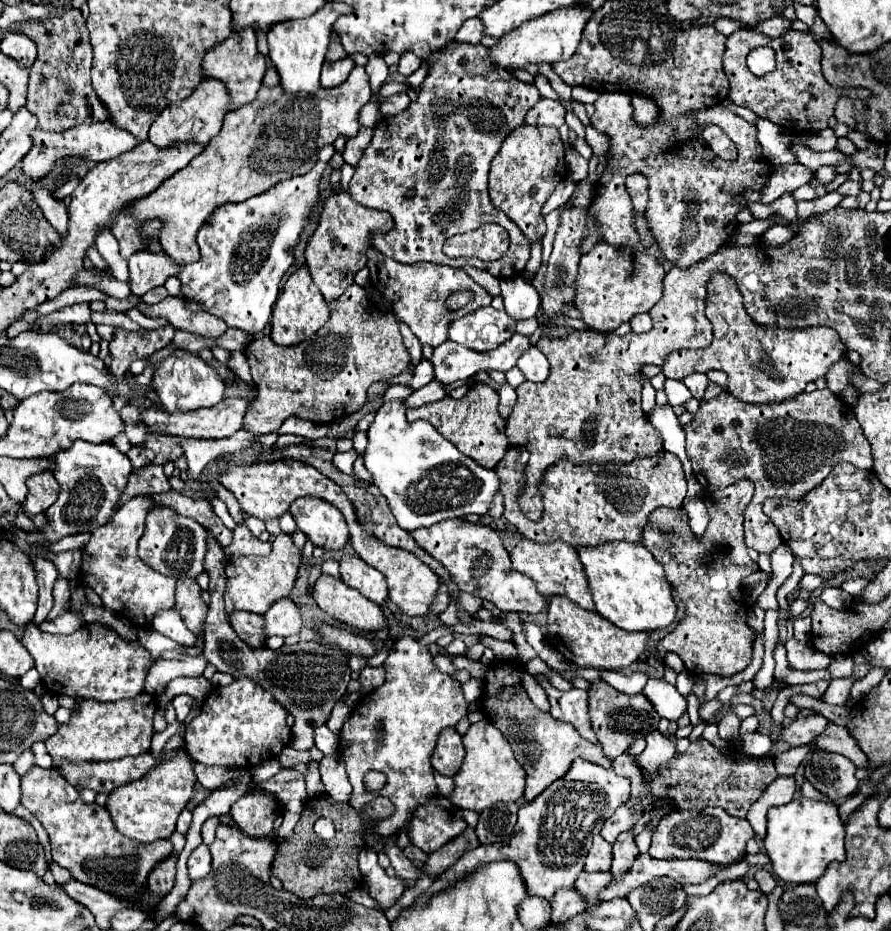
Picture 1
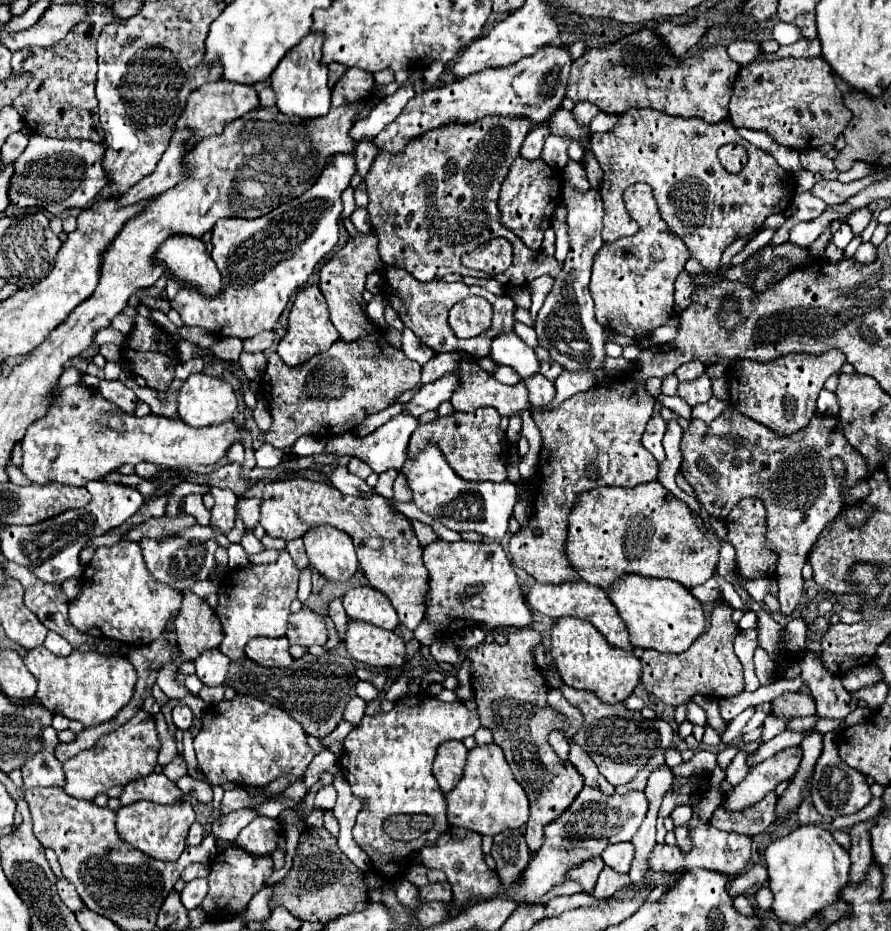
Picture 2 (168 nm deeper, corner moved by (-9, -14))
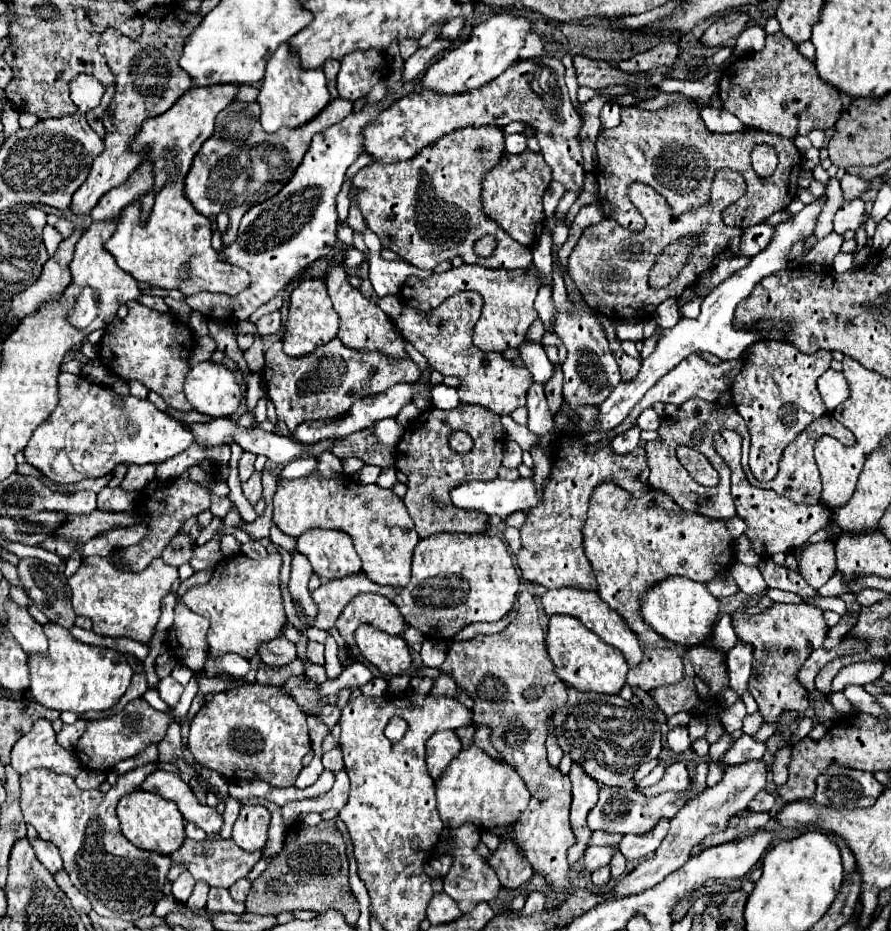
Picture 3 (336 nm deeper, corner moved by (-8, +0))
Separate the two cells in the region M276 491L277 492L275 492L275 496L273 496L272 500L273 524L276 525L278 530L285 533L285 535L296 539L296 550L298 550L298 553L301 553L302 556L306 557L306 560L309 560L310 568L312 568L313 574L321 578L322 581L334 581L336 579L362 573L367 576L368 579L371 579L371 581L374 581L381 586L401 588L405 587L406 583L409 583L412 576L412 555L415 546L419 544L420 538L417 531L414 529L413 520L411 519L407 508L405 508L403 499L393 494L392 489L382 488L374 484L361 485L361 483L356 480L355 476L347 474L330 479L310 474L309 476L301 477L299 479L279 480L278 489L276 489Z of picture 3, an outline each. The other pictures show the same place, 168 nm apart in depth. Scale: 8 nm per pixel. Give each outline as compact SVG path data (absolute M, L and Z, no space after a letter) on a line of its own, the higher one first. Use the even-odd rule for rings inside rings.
M310 474L292 480L279 480L278 489L273 496L273 524L278 530L294 539L310 529L331 529L342 531L351 537L355 551L362 561L362 574L381 586L405 587L412 576L412 555L419 544L419 535L414 529L403 499L393 494L393 490L378 485L361 485L355 476L347 474L326 479Z
M310 529L296 539L296 550L309 560L313 574L334 581L362 572L362 561L349 535L331 529Z

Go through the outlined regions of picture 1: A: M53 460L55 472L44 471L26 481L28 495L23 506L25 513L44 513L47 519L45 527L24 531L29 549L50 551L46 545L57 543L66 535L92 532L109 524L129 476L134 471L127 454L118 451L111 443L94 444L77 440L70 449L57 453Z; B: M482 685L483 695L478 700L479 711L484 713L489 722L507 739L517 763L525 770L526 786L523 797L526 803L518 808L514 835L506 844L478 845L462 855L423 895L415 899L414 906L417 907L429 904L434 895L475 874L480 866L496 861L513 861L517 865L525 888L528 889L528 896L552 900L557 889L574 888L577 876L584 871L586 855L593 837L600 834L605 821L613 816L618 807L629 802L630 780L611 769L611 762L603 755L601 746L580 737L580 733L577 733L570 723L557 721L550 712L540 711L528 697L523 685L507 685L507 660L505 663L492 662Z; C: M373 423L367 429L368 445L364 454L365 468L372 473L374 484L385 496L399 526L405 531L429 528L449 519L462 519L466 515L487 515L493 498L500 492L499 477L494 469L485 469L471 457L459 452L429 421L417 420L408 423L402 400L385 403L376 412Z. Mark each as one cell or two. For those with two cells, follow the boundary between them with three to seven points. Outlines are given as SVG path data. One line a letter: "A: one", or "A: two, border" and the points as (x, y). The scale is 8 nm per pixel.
A: two, border (54, 472), (54, 479), (59, 488), (58, 494), (57, 498), (44, 512)
B: two, border (610, 769), (588, 759), (578, 757), (563, 776), (549, 784), (533, 800), (526, 802)
C: one

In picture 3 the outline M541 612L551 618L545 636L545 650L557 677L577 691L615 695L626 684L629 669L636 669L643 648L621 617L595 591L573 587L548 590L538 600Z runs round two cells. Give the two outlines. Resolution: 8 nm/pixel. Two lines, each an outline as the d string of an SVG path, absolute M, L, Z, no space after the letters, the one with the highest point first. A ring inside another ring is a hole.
M562 587L556 590L548 590L539 598L538 603L541 612L545 612L548 616L566 615L578 619L581 624L585 625L586 629L590 629L590 632L595 633L601 641L607 645L612 645L613 648L617 649L617 652L621 652L621 656L624 657L629 668L636 669L641 663L644 652L637 636L628 629L621 617L613 609L610 609L609 605L606 605L595 591Z
M552 615L545 636L545 650L553 662L557 677L577 691L615 695L626 684L629 667L621 652L601 641L575 617Z

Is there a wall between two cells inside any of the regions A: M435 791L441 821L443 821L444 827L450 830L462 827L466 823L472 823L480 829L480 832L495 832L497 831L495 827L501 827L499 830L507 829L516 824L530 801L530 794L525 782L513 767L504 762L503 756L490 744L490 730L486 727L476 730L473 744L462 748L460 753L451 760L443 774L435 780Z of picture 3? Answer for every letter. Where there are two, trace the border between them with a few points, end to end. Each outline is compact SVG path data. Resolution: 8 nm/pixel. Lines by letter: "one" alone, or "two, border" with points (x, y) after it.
A: two, border (473, 744), (491, 757), (503, 762)

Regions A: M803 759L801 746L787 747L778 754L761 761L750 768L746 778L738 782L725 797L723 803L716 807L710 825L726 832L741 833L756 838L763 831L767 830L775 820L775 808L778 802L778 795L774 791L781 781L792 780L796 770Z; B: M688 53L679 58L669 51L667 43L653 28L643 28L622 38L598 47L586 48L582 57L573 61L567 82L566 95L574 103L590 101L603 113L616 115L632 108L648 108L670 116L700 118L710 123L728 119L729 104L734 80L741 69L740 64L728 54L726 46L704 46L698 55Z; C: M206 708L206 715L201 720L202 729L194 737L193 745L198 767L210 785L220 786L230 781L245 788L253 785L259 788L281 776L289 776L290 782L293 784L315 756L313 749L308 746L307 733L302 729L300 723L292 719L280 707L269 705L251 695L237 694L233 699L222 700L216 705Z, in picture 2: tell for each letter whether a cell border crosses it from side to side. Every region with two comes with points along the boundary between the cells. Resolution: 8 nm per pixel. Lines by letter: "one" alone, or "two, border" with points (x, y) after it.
A: two, border (773, 791), (770, 791), (764, 798), (743, 809), (732, 811), (722, 804)
B: one
C: one

